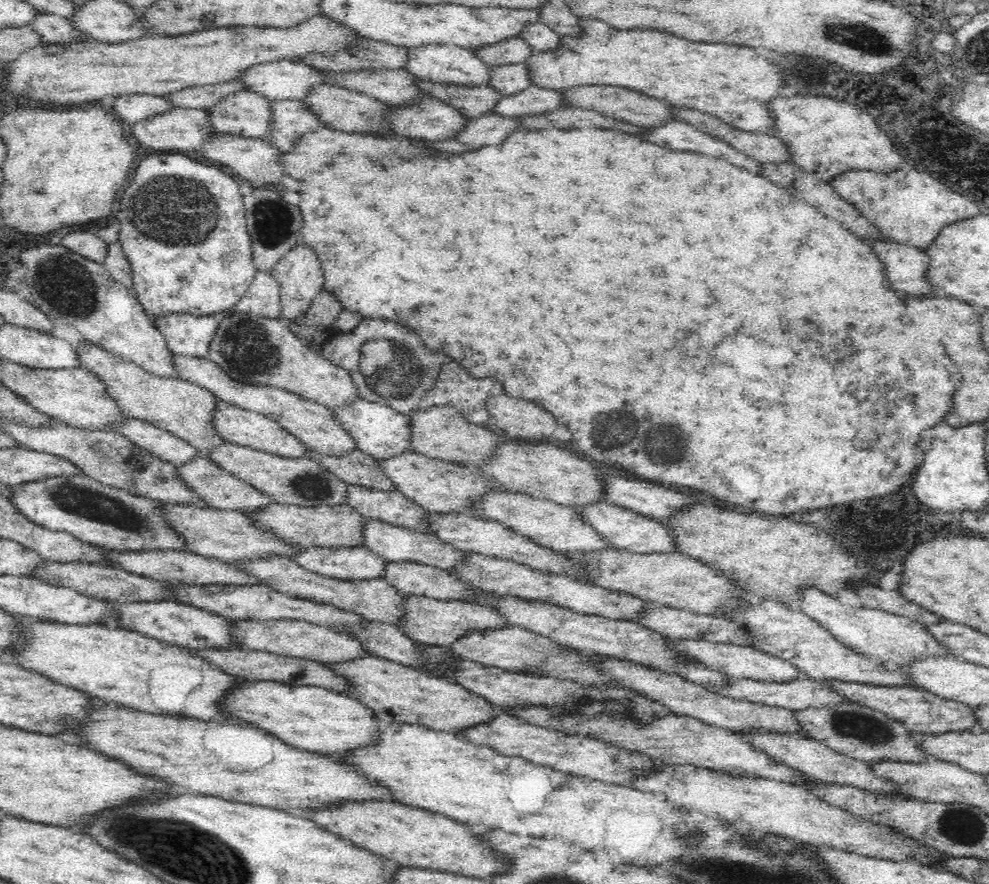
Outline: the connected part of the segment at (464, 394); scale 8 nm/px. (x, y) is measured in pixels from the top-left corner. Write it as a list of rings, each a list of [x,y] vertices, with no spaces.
[[[444,364],[433,388],[423,397],[423,406],[448,405],[474,425],[489,423],[486,400],[494,380],[478,380],[470,377],[458,364]]]

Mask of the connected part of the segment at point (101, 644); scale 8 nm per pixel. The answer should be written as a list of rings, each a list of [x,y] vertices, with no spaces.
[[[49,620],[24,621],[30,637],[28,648],[16,653],[13,663],[34,669],[58,683],[82,689],[98,699],[120,702],[122,705],[149,712],[154,716],[187,717],[188,720],[235,718],[226,711],[224,700],[232,690],[246,681],[228,674],[222,667],[210,663],[193,651],[143,636],[130,629],[114,630],[102,624],[54,624]]]

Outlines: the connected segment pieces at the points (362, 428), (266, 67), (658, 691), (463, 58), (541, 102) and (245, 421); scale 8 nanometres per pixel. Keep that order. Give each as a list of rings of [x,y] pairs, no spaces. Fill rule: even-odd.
[[[364,399],[356,400],[356,402],[334,409],[334,411],[337,413],[339,422],[356,439],[358,449],[367,455],[372,455],[379,460],[388,460],[388,458],[400,456],[404,452],[414,451],[414,443],[412,443],[413,421],[410,415],[399,414],[393,408]]]
[[[298,60],[262,61],[244,69],[237,78],[246,89],[268,100],[302,100],[311,86],[323,82],[320,70]]]
[[[601,655],[600,657],[604,659],[604,662],[602,662],[604,671],[608,675],[616,677],[622,688],[636,690],[636,692],[644,694],[649,699],[665,704],[678,715],[689,716],[704,724],[729,729],[731,733],[744,735],[746,732],[763,732],[763,734],[777,732],[777,734],[797,734],[801,738],[810,737],[808,729],[802,727],[802,723],[798,721],[798,715],[794,711],[724,696],[718,692],[692,684],[675,674],[664,674],[652,668],[639,666],[639,664],[628,660],[618,660],[617,658]]]
[[[434,43],[405,47],[405,50],[407,50],[407,55],[405,56],[403,68],[418,79],[455,85],[489,84],[489,80],[487,80],[489,67],[475,56],[471,49],[462,48],[454,44]]]
[[[531,84],[513,95],[502,94],[492,112],[498,116],[515,118],[552,111],[562,105],[566,104],[562,100],[560,90],[540,88]]]
[[[220,400],[216,406],[215,426],[222,437],[226,437],[230,443],[238,443],[256,450],[263,450],[273,455],[286,458],[308,457],[310,451],[307,444],[304,444],[294,433],[288,432],[278,422],[268,416],[240,408],[234,403],[227,403]]]

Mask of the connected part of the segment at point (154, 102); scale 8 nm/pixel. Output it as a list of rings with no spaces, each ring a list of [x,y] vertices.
[[[125,94],[115,97],[112,112],[128,124],[136,124],[148,120],[155,114],[160,114],[171,109],[167,95],[154,96],[150,94]]]

